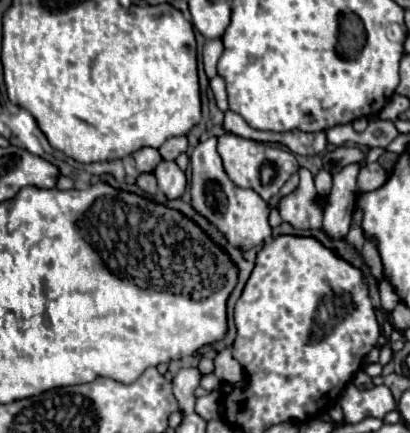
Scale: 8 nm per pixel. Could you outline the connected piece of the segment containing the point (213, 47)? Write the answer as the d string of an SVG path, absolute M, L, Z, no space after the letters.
M219 38L215 40L207 40L205 48L203 48L203 66L205 66L205 74L211 80L213 76L217 76L217 60L223 52L223 44Z

